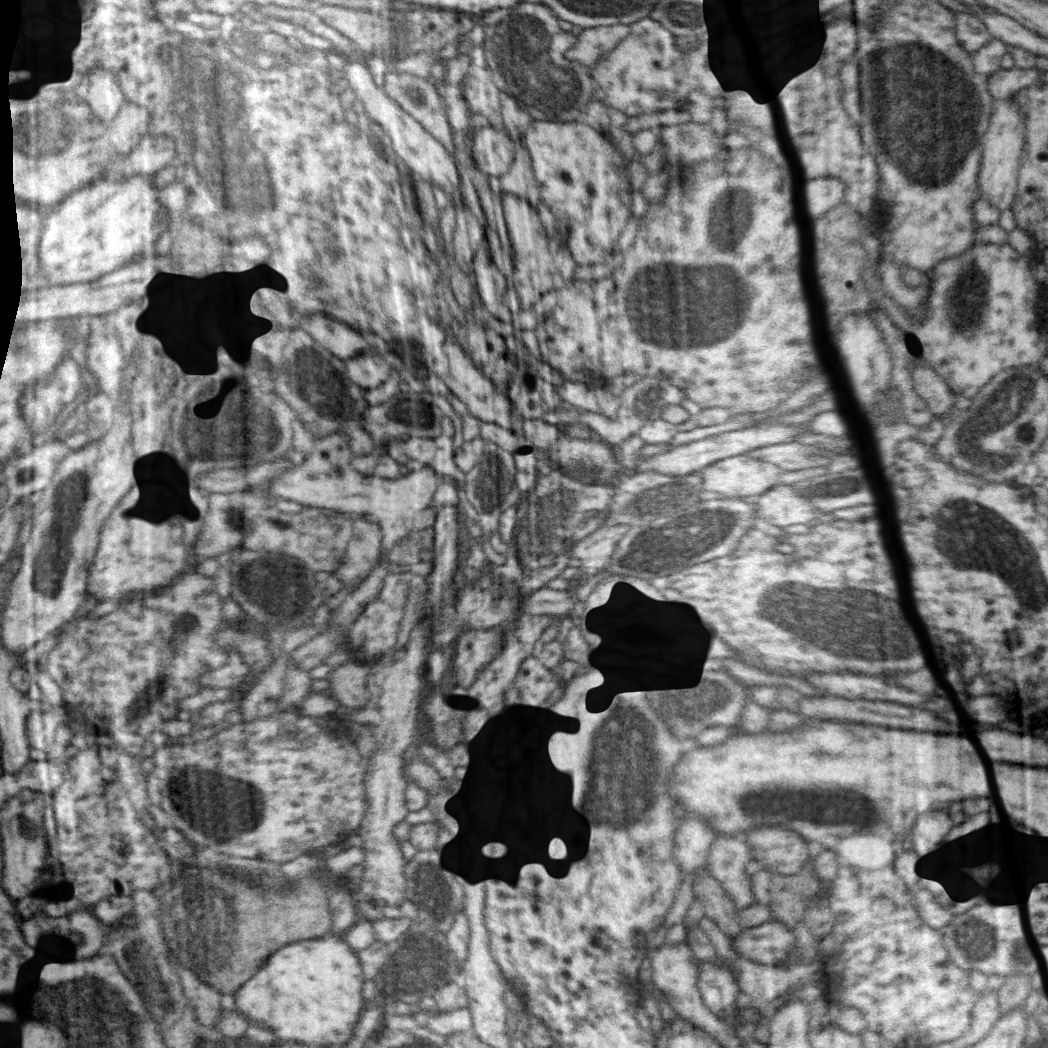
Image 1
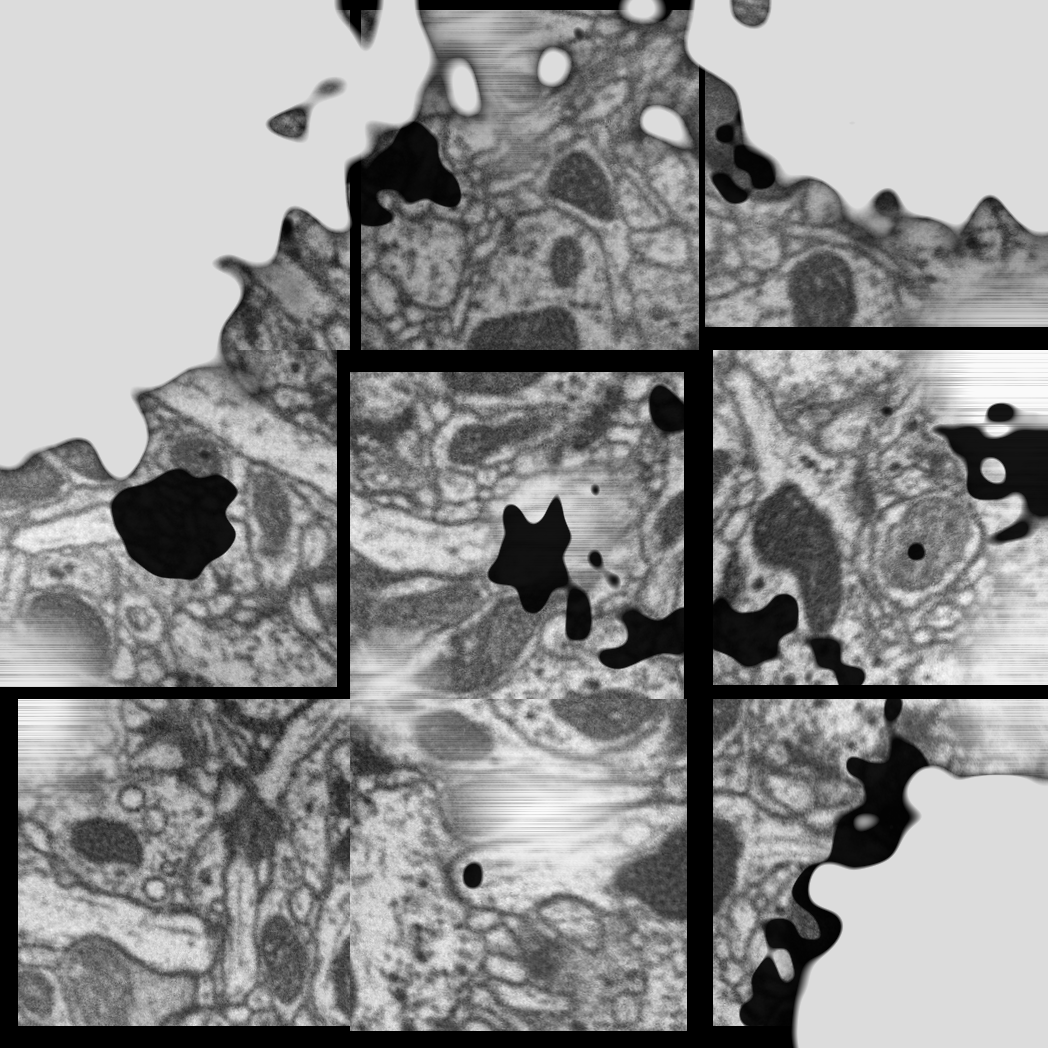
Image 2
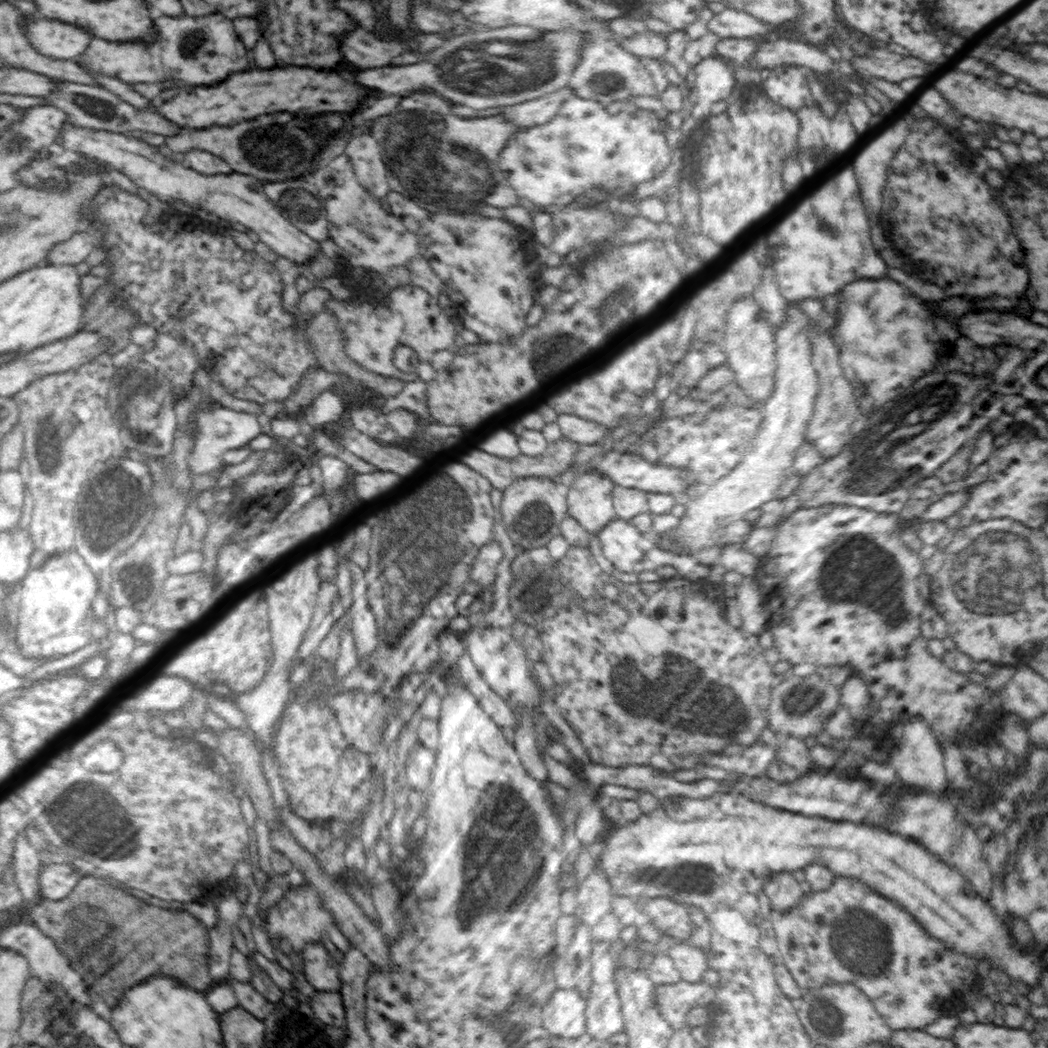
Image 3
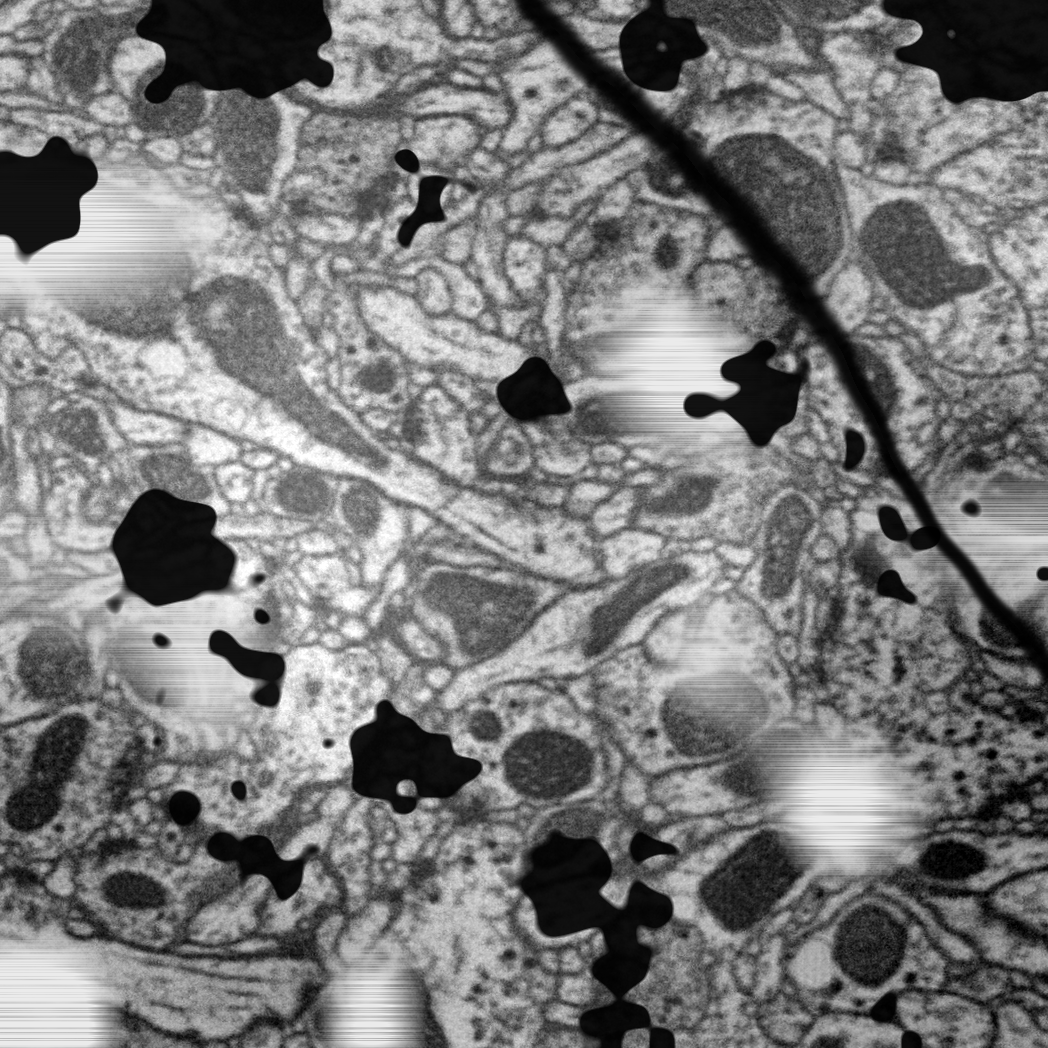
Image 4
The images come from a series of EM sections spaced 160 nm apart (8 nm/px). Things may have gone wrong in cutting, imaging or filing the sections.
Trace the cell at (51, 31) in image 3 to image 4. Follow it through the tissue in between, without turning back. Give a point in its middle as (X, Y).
(9, 72)

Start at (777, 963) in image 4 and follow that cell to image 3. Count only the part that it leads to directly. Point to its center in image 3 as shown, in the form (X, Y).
(785, 891)

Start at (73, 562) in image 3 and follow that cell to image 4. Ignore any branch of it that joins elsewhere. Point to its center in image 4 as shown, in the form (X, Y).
(31, 665)

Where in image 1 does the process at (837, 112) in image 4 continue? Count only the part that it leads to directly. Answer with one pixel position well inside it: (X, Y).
(1002, 27)

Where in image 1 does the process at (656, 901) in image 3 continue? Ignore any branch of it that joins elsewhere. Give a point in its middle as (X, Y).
(781, 852)

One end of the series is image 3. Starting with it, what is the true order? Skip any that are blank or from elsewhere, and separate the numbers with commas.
3, 1, 2, 4

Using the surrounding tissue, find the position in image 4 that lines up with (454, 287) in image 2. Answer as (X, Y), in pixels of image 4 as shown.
(537, 282)

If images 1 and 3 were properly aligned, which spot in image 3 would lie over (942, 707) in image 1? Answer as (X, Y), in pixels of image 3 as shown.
(768, 781)

